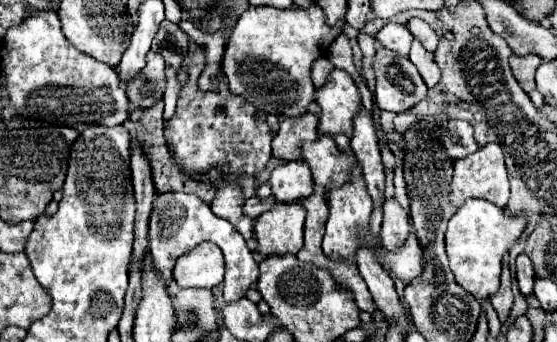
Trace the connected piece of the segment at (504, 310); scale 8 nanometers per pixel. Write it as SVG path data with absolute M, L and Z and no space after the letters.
M504 264L502 268L502 284L500 290L490 298L490 304L494 306L494 310L498 312L498 318L502 324L508 322L510 318L510 310L514 304L514 294L512 294L512 280L510 280L510 270L508 264Z

